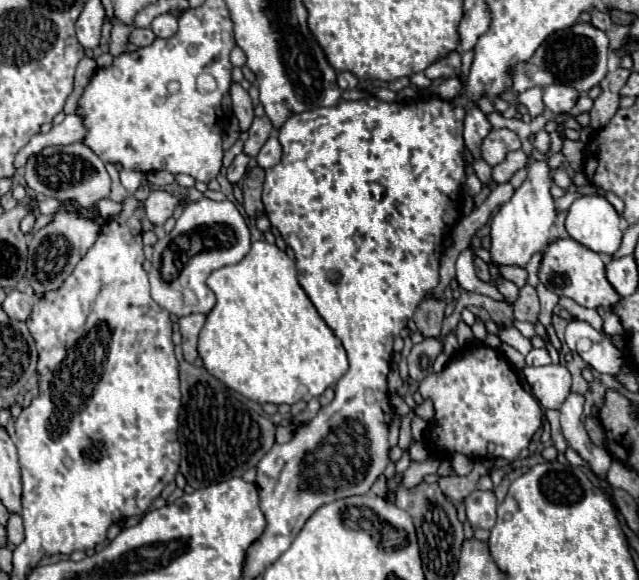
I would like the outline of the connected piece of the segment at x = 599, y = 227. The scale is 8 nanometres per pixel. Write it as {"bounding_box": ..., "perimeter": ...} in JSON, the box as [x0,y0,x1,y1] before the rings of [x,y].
{"bounding_box":[565,196,623,254],"perimeter":[[[581,196],[567,214],[565,228],[573,240],[599,254],[613,254],[623,238],[621,216],[605,196]]]}

